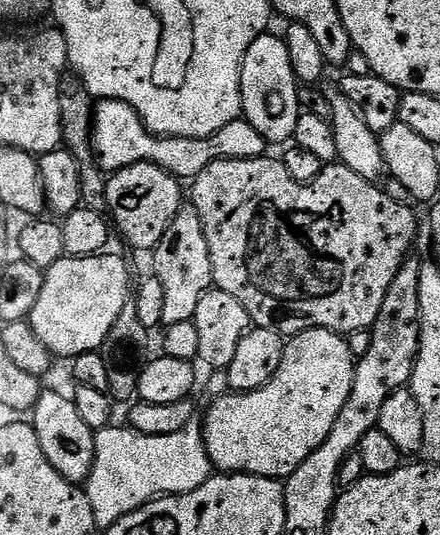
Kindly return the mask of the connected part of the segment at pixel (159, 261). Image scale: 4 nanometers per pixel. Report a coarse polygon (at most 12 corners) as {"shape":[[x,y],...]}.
{"shape":[[183,206],[152,252],[166,327],[214,281],[204,225]]}

